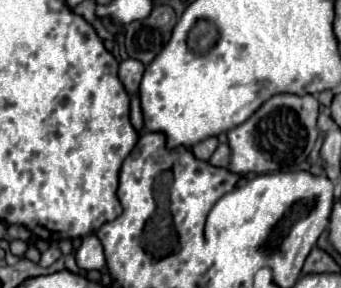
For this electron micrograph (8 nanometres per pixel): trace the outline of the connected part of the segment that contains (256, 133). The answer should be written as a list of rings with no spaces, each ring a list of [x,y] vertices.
[[[275,95],[265,101],[245,123],[227,133],[231,147],[229,171],[237,175],[247,173],[279,173],[279,171],[297,171],[303,163],[319,135],[317,129],[319,103],[313,95]]]

